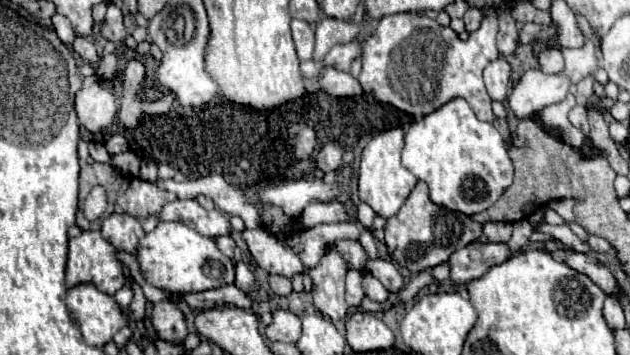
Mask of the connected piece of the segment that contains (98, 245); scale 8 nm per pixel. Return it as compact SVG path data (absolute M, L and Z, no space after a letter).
M83 231L79 237L69 239L65 275L67 275L67 287L77 285L79 281L91 281L97 289L103 289L103 293L107 295L115 295L115 291L127 283L125 267L117 257L117 249L107 239L103 239L99 231Z

